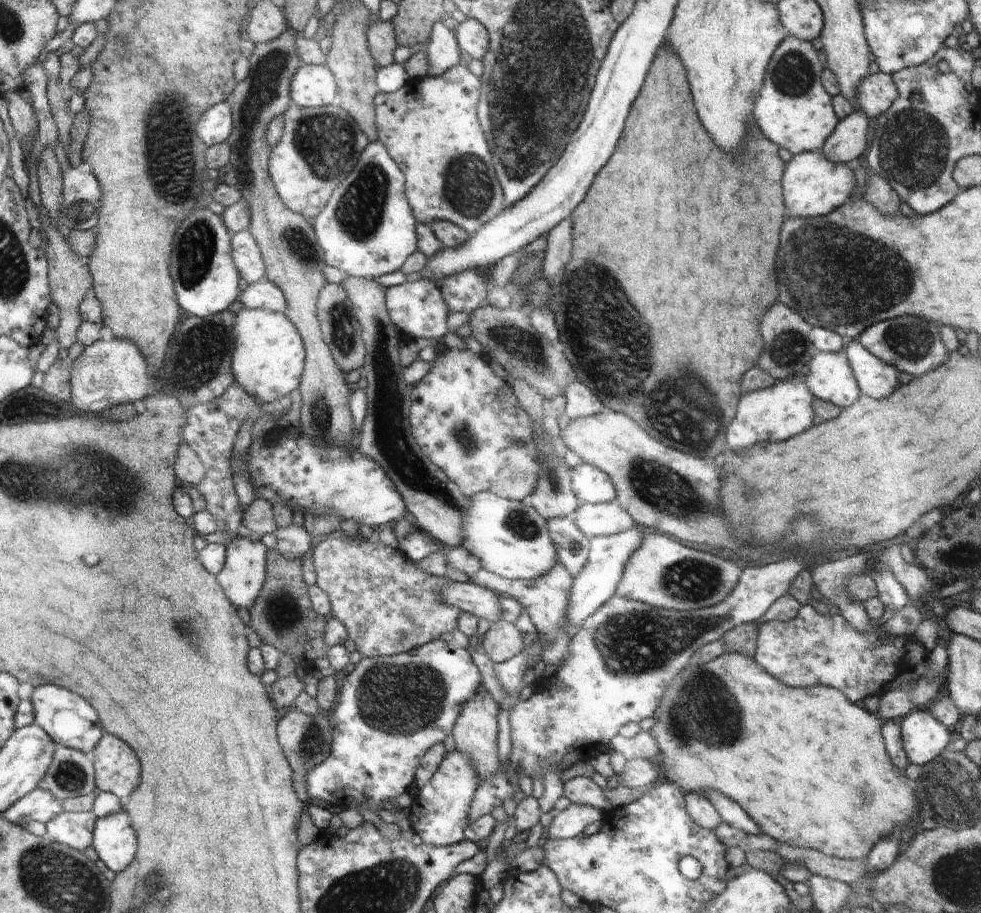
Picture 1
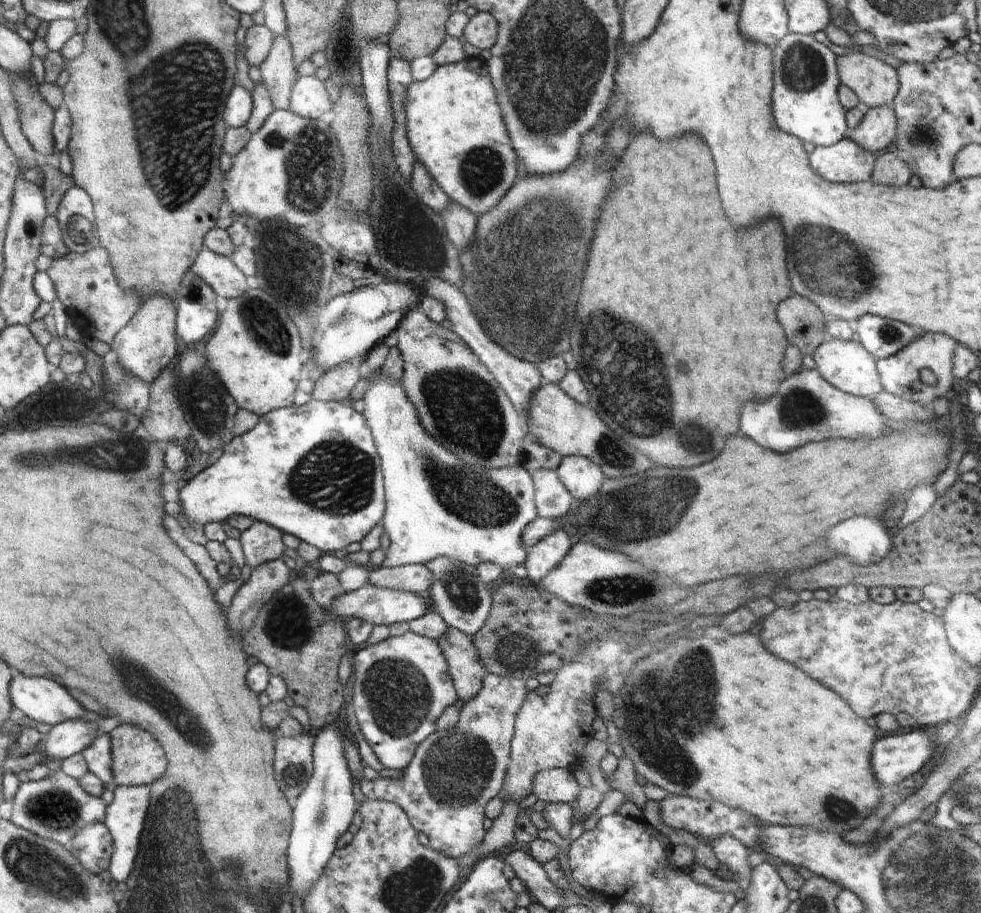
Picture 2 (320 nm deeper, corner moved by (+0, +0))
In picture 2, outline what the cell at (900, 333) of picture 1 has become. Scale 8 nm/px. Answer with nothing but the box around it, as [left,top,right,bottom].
[853,313,920,359]

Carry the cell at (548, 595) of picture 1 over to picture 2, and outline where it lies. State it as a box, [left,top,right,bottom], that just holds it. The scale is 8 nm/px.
[523,527,572,584]

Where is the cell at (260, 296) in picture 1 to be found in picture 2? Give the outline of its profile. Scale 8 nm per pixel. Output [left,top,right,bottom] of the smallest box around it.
[189,247,248,299]

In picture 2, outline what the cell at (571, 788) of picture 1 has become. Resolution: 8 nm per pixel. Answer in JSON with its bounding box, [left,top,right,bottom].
[532,768,579,816]

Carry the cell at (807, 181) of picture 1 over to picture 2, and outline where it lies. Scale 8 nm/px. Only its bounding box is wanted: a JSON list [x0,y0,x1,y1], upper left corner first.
[809,137,875,183]

